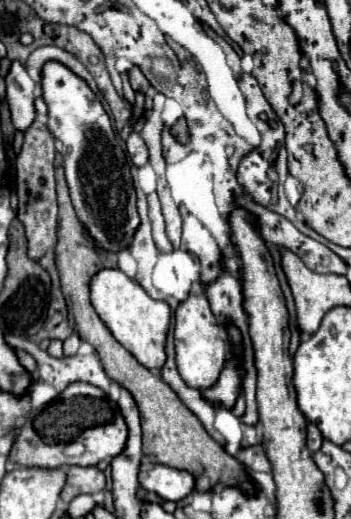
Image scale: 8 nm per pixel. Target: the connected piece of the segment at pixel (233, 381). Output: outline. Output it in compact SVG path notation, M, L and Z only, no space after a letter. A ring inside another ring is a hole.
M233 357L225 365L219 381L213 387L209 387L209 389L203 391L203 397L207 401L211 401L211 403L221 403L221 405L225 405L225 407L231 409L235 405L237 393L241 389L241 375L243 375L243 369L239 367L239 359Z

